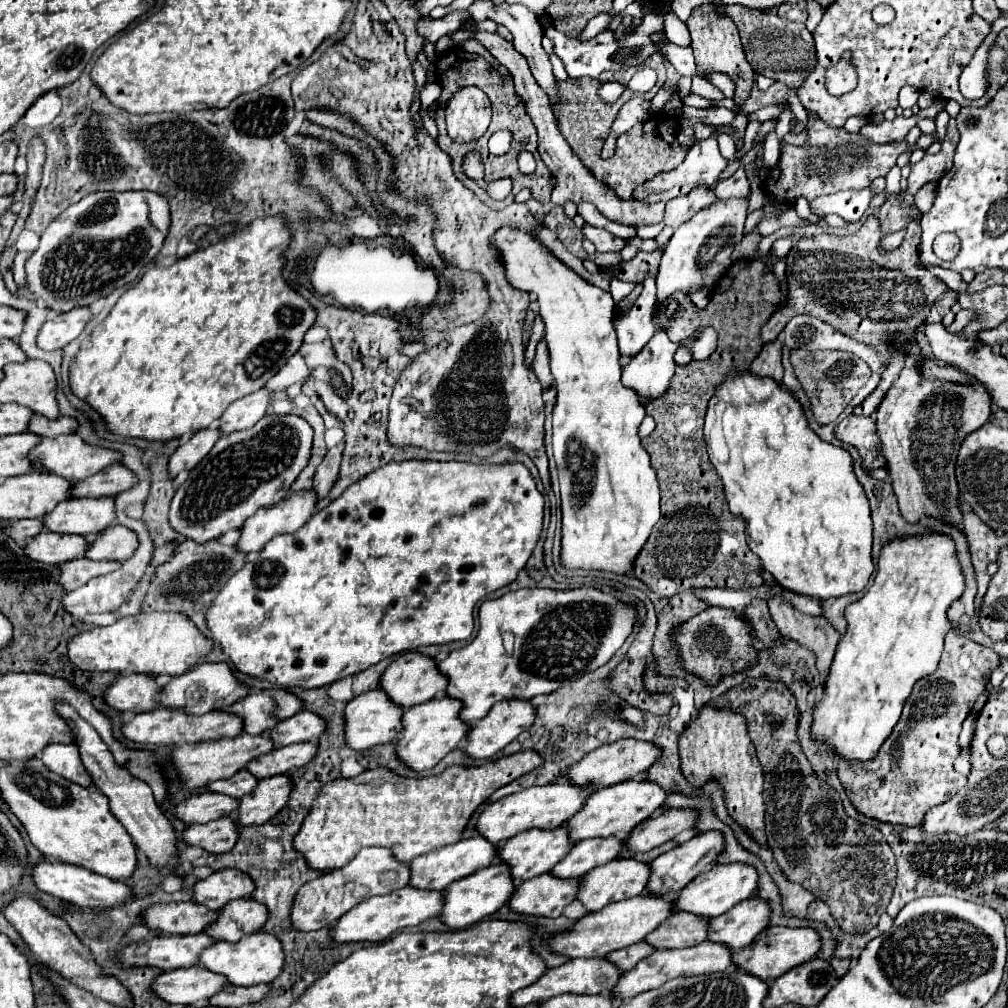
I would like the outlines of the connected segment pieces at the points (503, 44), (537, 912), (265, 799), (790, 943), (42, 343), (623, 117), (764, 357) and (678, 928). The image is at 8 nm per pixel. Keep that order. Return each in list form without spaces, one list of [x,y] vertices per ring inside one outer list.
[[[466,21],[462,27],[462,31],[472,31],[476,35],[476,39],[496,57],[496,61],[500,65],[504,65],[512,77],[514,77],[514,89],[516,95],[522,99],[528,117],[532,119],[536,131],[538,131],[538,153],[542,157],[542,161],[548,165],[548,169],[552,173],[556,173],[556,189],[552,191],[551,201],[554,205],[564,205],[566,201],[574,201],[584,203],[584,201],[592,201],[600,213],[604,213],[604,217],[618,221],[622,225],[628,227],[644,227],[644,225],[654,225],[660,223],[662,215],[664,215],[664,205],[636,205],[636,201],[622,201],[620,197],[614,195],[614,191],[600,183],[598,179],[594,179],[594,175],[582,165],[580,157],[576,157],[576,153],[570,149],[570,145],[564,141],[558,125],[556,125],[556,117],[548,105],[548,99],[544,97],[544,93],[540,93],[540,87],[536,85],[536,81],[532,81],[532,73],[528,69],[528,61],[524,61],[524,57],[514,49],[514,45],[506,39],[502,39],[498,33],[486,33],[486,31],[478,31],[476,29],[476,21]]]
[[[552,873],[538,875],[524,883],[516,883],[508,909],[532,917],[560,917],[562,909],[576,899],[578,879],[560,881]]]
[[[274,775],[264,781],[258,781],[256,789],[250,795],[240,799],[236,809],[238,825],[262,825],[272,819],[288,801],[288,775]]]
[[[770,927],[770,929],[764,929],[760,935],[756,935],[756,939],[748,947],[734,951],[732,953],[732,963],[738,969],[746,971],[748,975],[758,977],[760,981],[770,981],[770,979],[776,979],[776,977],[784,975],[792,967],[812,959],[818,953],[818,949],[820,949],[820,937],[810,927],[798,927],[798,929]]]
[[[86,307],[72,309],[72,313],[58,315],[42,325],[42,329],[38,331],[38,337],[36,337],[36,345],[44,351],[62,349],[64,345],[68,345],[72,339],[76,339],[82,333],[82,329],[86,327],[86,323],[90,319],[92,319],[92,315]]]
[[[632,97],[630,101],[626,101],[626,103],[622,105],[622,109],[620,109],[620,113],[618,113],[614,125],[612,125],[612,131],[610,131],[610,135],[608,135],[606,143],[604,143],[602,159],[608,159],[608,157],[614,155],[616,139],[618,139],[624,131],[628,131],[628,129],[632,129],[636,123],[644,121],[644,107],[652,107],[652,105],[650,105],[650,101],[646,101],[646,99],[642,99],[642,97]]]
[[[772,341],[772,345],[764,345],[764,349],[760,351],[760,357],[756,357],[756,361],[752,361],[752,365],[750,365],[752,375],[770,377],[776,383],[780,383],[782,381],[780,351],[782,351],[780,341]]]
[[[672,913],[644,939],[654,949],[694,947],[708,937],[708,921],[700,921],[690,913]]]

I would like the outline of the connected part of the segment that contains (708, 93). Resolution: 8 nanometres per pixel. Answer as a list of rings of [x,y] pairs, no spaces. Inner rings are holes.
[[[694,76],[692,78],[691,91],[694,94],[711,100],[718,101],[721,98],[724,98],[724,95],[719,89],[717,89],[714,85],[706,81],[704,78],[698,76]]]

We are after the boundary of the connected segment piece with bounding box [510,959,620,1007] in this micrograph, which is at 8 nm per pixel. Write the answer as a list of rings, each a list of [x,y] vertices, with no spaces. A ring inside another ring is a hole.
[[[570,959],[568,963],[564,963],[560,967],[548,969],[530,987],[512,993],[510,1005],[512,1007],[524,1007],[524,1005],[540,1003],[540,1001],[546,1001],[550,997],[564,995],[564,993],[574,993],[574,995],[600,995],[600,993],[612,989],[612,985],[616,985],[616,977],[620,977],[620,971],[616,969],[616,965],[608,965],[608,961],[604,961],[604,959]]]

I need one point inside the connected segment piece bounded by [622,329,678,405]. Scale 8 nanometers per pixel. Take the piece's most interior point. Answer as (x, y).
(649, 373)

